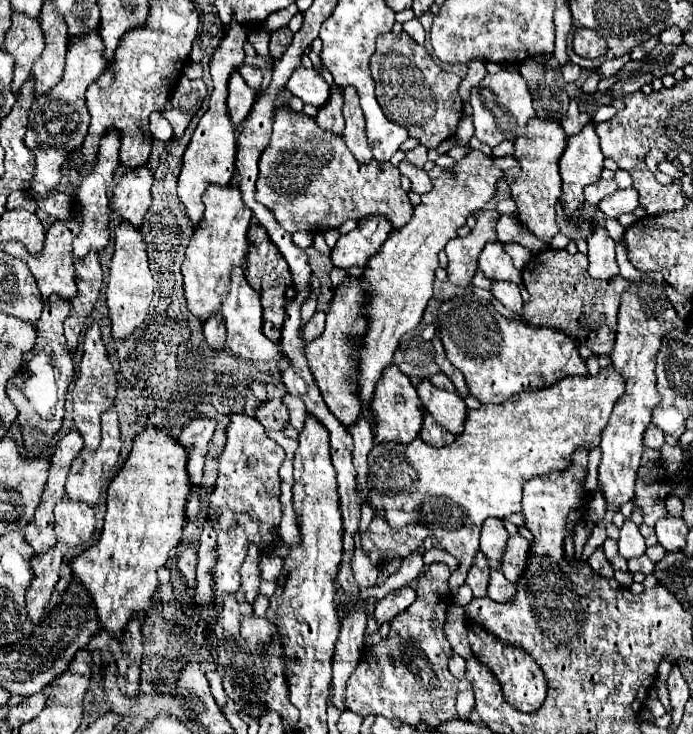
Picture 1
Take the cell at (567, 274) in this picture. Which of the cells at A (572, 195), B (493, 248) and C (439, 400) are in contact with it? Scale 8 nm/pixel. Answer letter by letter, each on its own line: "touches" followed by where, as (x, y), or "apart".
A: apart
B: touches (521, 277)
C: apart

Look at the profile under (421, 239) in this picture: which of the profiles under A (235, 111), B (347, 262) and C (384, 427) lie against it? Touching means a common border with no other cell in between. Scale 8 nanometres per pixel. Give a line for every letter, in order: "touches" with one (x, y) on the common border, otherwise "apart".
A: apart
B: touches (380, 248)
C: touches (373, 395)

